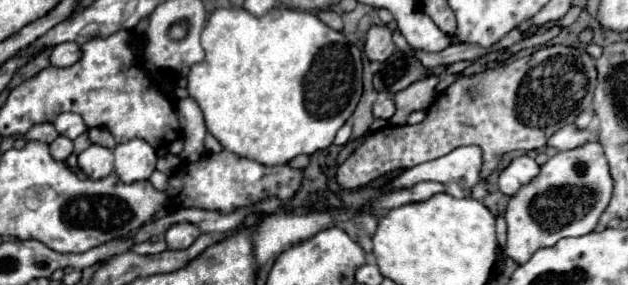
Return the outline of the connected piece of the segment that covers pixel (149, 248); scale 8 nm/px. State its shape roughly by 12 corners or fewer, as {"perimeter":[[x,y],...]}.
{"perimeter":[[143,242],[131,248],[137,254],[157,254],[165,242]]}

